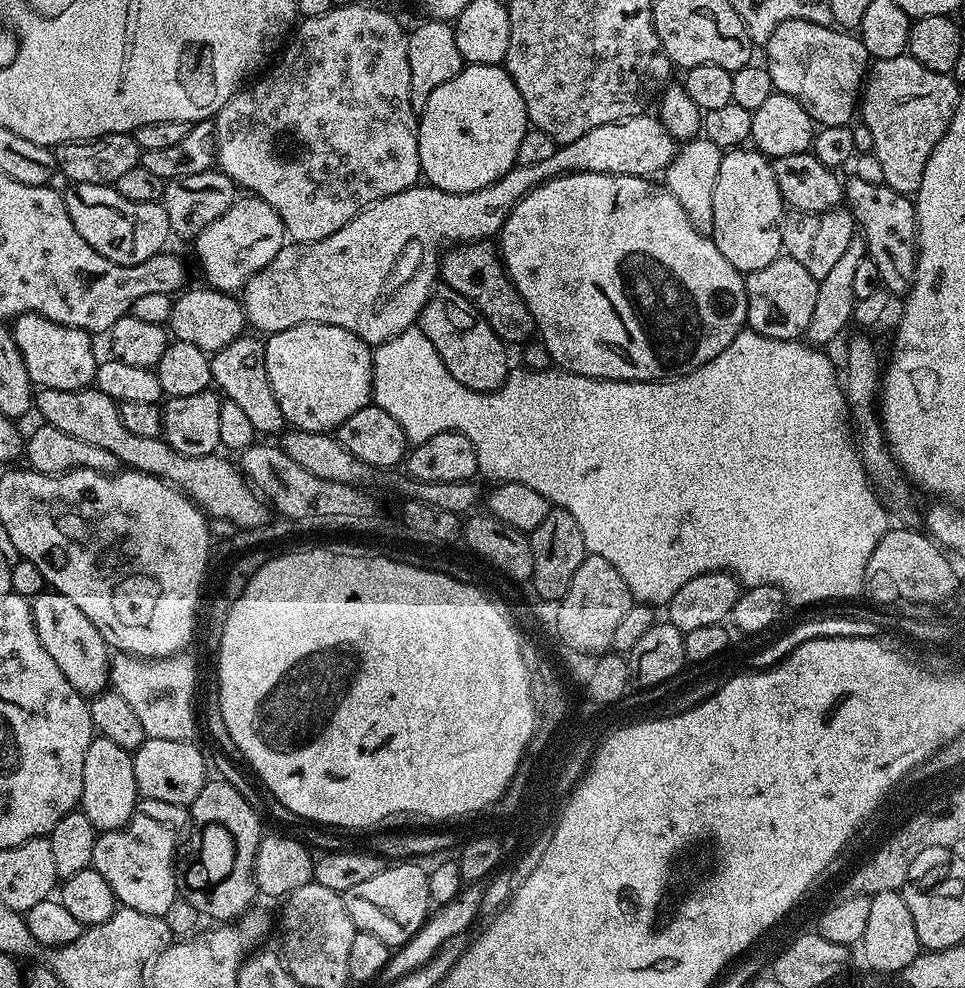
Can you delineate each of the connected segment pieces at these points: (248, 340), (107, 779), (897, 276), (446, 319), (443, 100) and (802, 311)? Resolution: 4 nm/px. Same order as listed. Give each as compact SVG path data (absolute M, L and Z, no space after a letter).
M242 335L234 342L230 342L230 346L222 346L222 350L211 353L212 384L244 411L247 420L253 424L258 434L264 432L280 434L285 431L286 421L274 398L274 390L270 386L270 374L266 374L265 341L251 335Z
M97 735L86 750L86 766L82 766L82 794L79 807L90 818L97 833L124 828L136 813L138 793L134 782L132 753Z
M855 174L844 180L844 198L846 207L852 213L859 235L864 237L867 248L867 259L878 266L878 274L882 274L882 282L887 291L907 294L916 277L916 205L905 193L896 192L887 184L867 184Z
M443 286L437 287L420 312L418 327L422 330L422 334L426 334L426 338L430 338L434 350L438 350L438 358L442 358L446 370L450 370L450 374L454 374L454 378L458 378L462 386L475 392L493 392L502 387L510 371L509 349L504 341L498 338L498 334L490 330L490 322L486 322L486 318L482 318L477 308L466 298L462 298L462 294Z
M465 64L458 75L450 78L450 82L442 82L442 86L430 94L426 106L419 109L418 127L418 154L423 179L443 192L473 192L482 190L482 186L490 186L490 182L498 182L502 174L516 167L518 146L530 125L522 94L518 94L518 86L514 86L507 68L499 64Z
M781 255L770 266L754 270L744 276L747 327L766 338L799 340L805 335L810 318L813 317L814 302L817 301L820 281L815 280L794 258Z

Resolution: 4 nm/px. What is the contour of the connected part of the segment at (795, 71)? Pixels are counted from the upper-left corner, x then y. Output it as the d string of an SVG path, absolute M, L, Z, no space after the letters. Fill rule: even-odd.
M788 20L782 21L774 32L770 34L767 43L763 45L762 50L764 50L765 54L768 55L768 60L766 59L766 67L770 74L770 78L772 79L773 89L782 94L790 94L798 102L802 102L817 125L829 128L830 126L842 126L843 124L851 125L853 123L854 117L852 117L852 115L854 115L855 112L857 115L858 101L862 96L862 85L866 79L866 73L870 68L870 57L866 50L866 46L860 40L859 35L853 34L848 30L837 30L835 27L829 25L820 25L815 24L814 22L802 20Z

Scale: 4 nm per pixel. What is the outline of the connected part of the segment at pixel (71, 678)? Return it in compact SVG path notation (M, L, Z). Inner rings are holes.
M45 590L31 597L34 630L38 630L38 638L42 646L46 646L50 658L54 658L58 670L66 674L66 682L74 686L81 696L91 698L97 692L105 691L109 687L110 649L107 642L98 634L94 622L70 602L60 592Z

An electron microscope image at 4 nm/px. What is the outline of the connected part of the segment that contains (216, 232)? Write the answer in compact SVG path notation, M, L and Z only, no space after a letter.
M244 194L233 200L226 214L214 218L214 222L210 222L210 226L206 226L192 242L205 283L216 291L229 294L243 289L249 278L264 269L285 243L282 218L278 218L270 202L255 194Z

